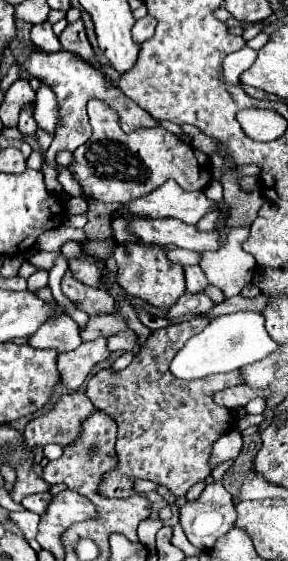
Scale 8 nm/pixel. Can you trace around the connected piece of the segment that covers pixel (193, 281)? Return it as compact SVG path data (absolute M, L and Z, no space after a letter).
M188 266L184 270L184 276L186 276L186 292L190 292L190 294L198 294L198 292L206 290L210 284L200 266Z

